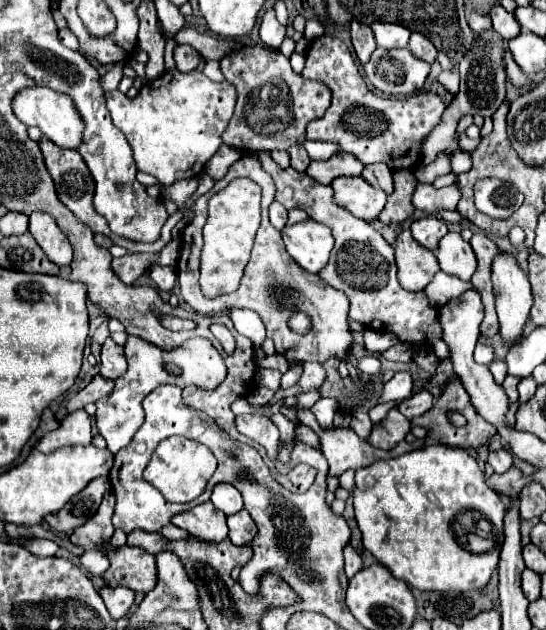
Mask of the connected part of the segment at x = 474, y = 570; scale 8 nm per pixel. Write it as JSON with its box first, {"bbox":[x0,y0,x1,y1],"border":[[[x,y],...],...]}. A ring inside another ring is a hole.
{"bbox":[353,445,505,591],"border":[[[429,445],[417,451],[403,453],[393,459],[377,461],[369,467],[355,471],[355,491],[353,491],[355,519],[363,533],[363,547],[385,565],[393,577],[403,579],[409,587],[419,591],[469,591],[483,589],[497,569],[501,541],[503,541],[503,517],[505,505],[499,495],[485,483],[485,475],[477,461],[465,451],[447,445]],[[477,527],[485,527],[485,543],[495,543],[493,549],[485,553],[471,553],[461,543],[469,543],[471,537],[479,537]]]}

